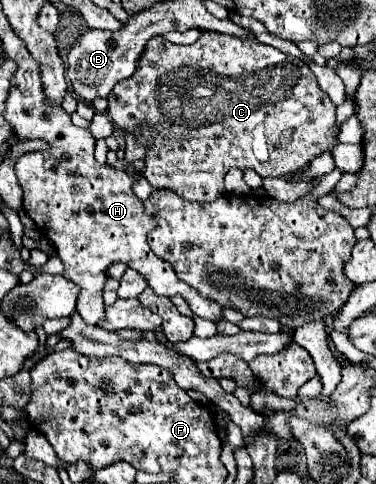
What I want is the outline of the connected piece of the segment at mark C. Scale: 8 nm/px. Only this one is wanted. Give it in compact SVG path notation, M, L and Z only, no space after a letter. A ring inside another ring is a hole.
M205 30L201 32L199 40L191 46L177 46L167 42L163 36L157 36L153 40L149 40L137 70L133 76L129 76L129 80L121 80L121 84L115 84L113 92L107 96L107 116L109 120L121 128L123 132L131 132L135 136L141 134L141 126L143 124L151 124L157 130L157 138L153 138L149 142L149 150L145 154L145 170L143 176L145 180L155 186L155 188L171 188L175 190L179 196L193 200L193 202L213 202L219 196L226 194L224 185L225 174L229 172L229 168L255 168L259 176L271 176L271 178L287 178L297 174L299 170L303 170L313 158L317 158L319 154L323 154L325 150L331 150L337 144L335 138L335 106L331 102L331 98L319 88L315 74L309 70L309 66L299 60L293 58L289 54L283 54L281 50L267 46L263 42L257 42L255 38L237 38L237 36L229 36L229 34L221 34L221 32L213 32L213 30Z

